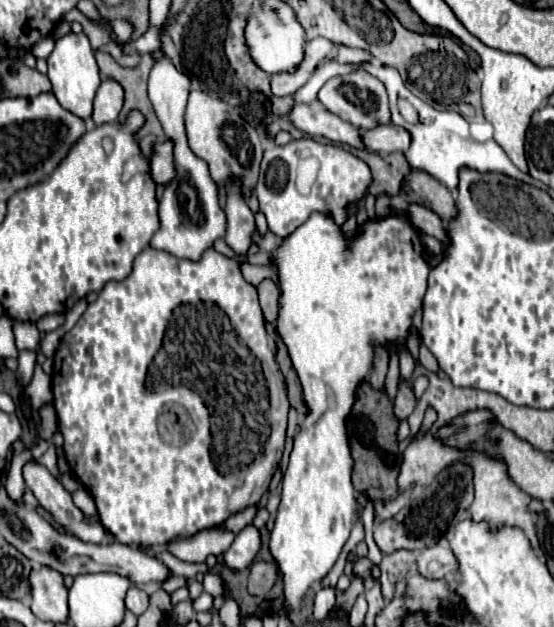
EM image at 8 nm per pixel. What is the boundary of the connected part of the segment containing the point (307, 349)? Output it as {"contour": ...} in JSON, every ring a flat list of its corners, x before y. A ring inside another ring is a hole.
{"contour":[[314,212,292,236,288,236,288,240,282,242,276,252,274,268,280,276,282,290,276,328,288,346,292,364,304,388,304,400,308,400,310,408,302,430,294,436,294,450,282,478,282,500,270,536,270,554,278,564,284,584,284,604,288,610,298,610,308,588,322,582,332,570,352,530,352,456,348,436,344,436,344,416,348,416,348,408,352,408,356,388,370,372,374,346,382,344,388,348,388,344,396,346,398,342,406,342,412,316,422,306,430,264,418,232,404,216,392,214,368,220,358,228,354,240,346,242,342,230,332,224,330,216],[412,242,418,242,418,254,414,252]]}

